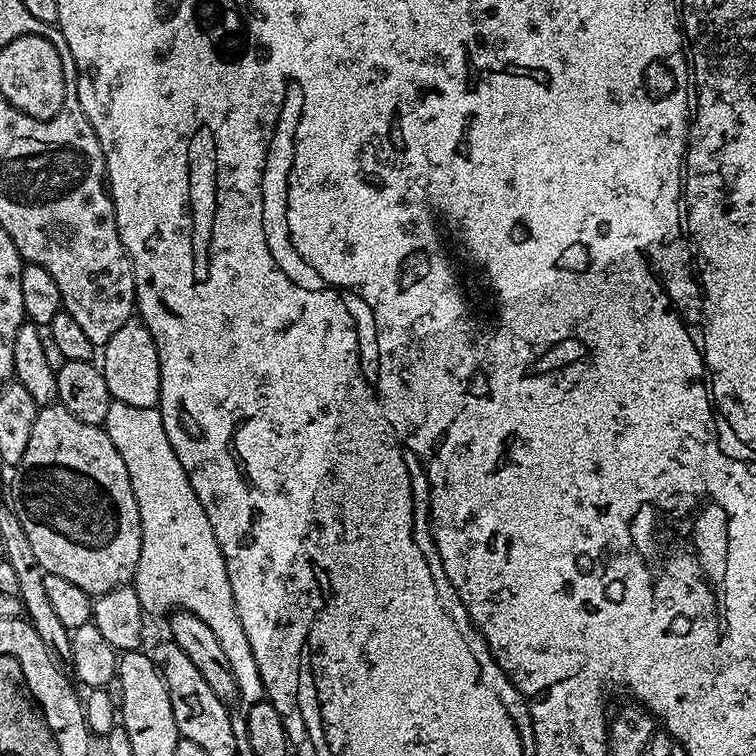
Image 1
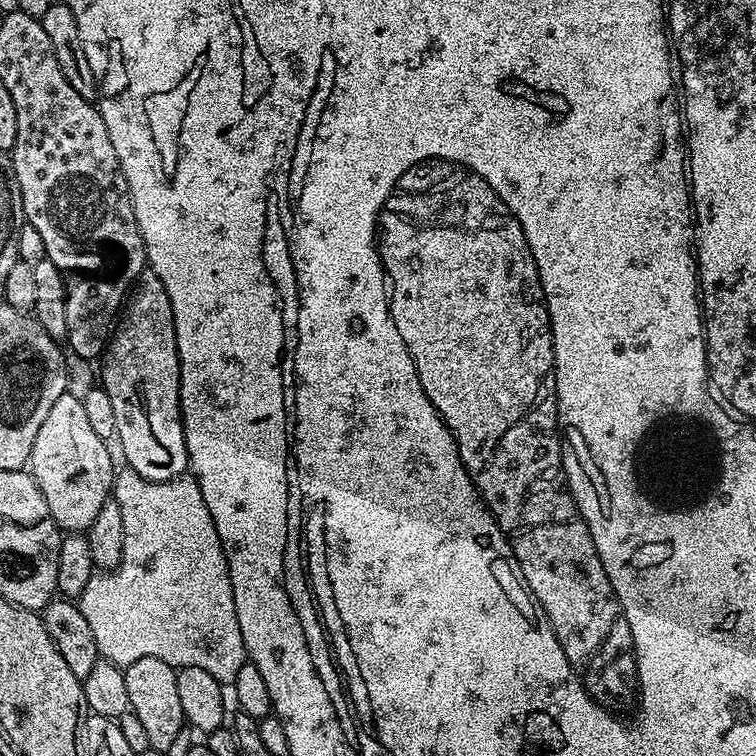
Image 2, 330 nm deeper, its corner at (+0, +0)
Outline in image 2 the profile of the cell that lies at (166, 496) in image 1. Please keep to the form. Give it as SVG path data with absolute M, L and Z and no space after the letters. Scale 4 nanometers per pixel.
M126 466L121 467L115 473L112 485L112 496L118 502L118 510L122 510L122 562L111 572L97 571L86 582L86 590L78 597L78 607L82 618L86 618L87 625L90 626L90 634L94 634L96 651L109 664L126 669L138 658L162 658L174 669L197 668L206 670L215 680L220 681L221 685L228 686L235 681L238 670L246 663L246 653L242 642L242 630L238 630L238 618L234 610L234 594L230 586L230 574L228 573L228 563L224 557L224 546L218 538L218 530L214 526L214 518L210 518L210 510L206 510L206 502L202 498L202 490L197 486L195 480L191 478L177 478L175 480L143 480L134 470Z

